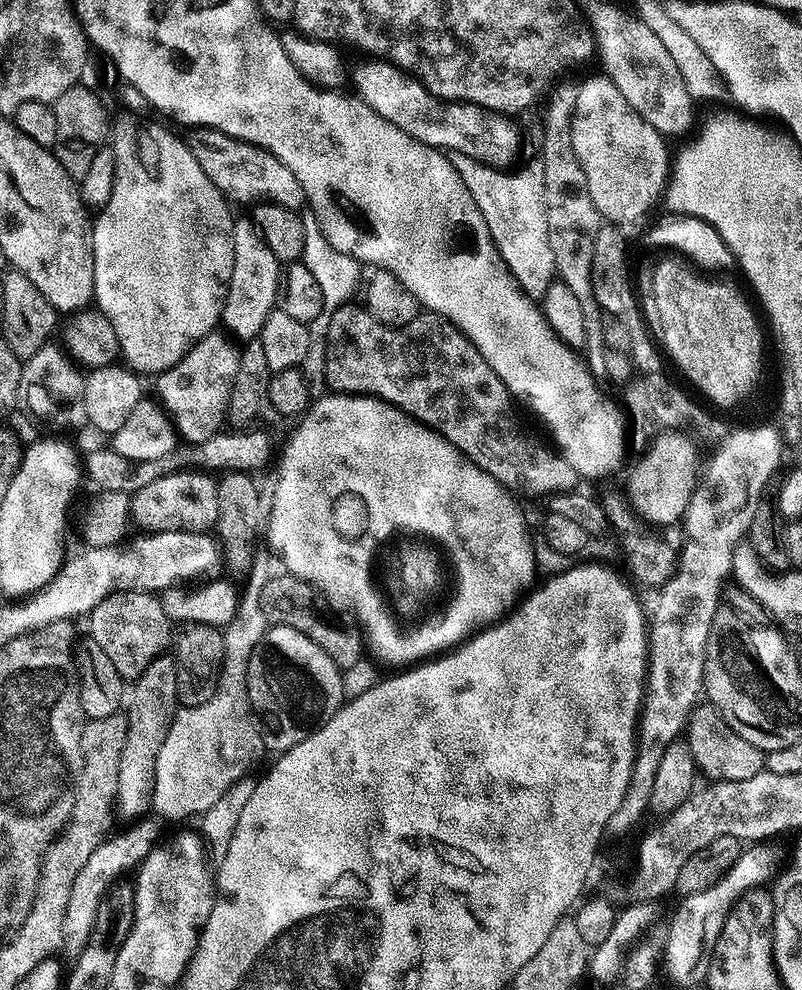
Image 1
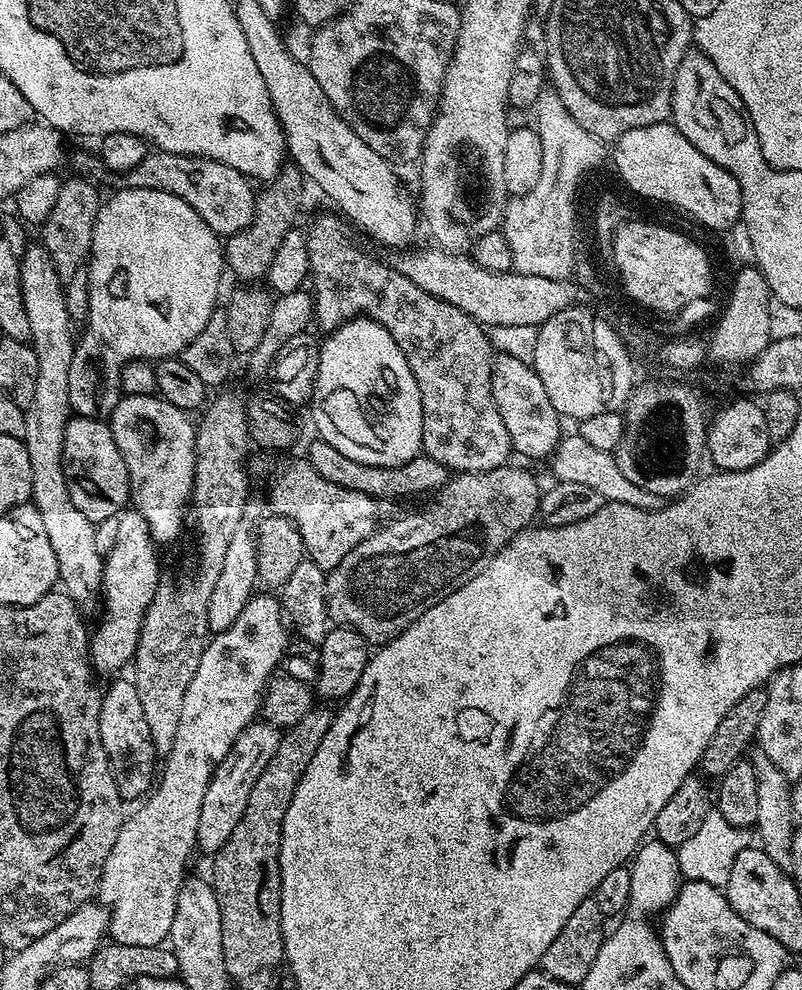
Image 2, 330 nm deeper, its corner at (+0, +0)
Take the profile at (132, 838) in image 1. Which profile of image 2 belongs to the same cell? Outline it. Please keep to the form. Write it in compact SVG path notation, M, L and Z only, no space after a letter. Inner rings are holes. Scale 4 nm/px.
M269 722L252 723L236 739L236 744L232 747L231 757L216 769L210 786L206 790L206 798L203 799L202 818L200 819L201 833L206 836L220 836L219 838L234 834L234 828L238 826L238 822L242 822L250 792L254 790L254 784L258 782L262 770L266 770L270 758L274 758L281 739L281 729Z

